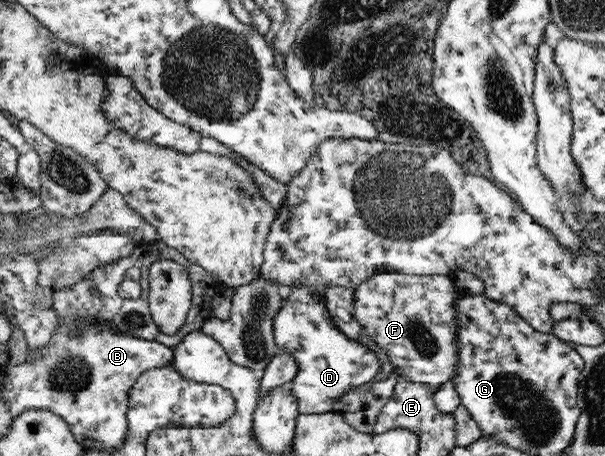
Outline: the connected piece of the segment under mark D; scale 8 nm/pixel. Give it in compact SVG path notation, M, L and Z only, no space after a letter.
M292 285L285 291L286 304L281 308L273 320L273 339L278 347L289 352L298 365L296 376L291 380L291 393L297 398L298 410L302 414L322 414L332 412L335 402L345 396L351 388L366 385L367 382L378 376L382 369L382 363L377 354L370 347L357 340L351 339L347 334L340 332L332 322L326 309L324 299L319 299L313 293L314 287L310 285Z

